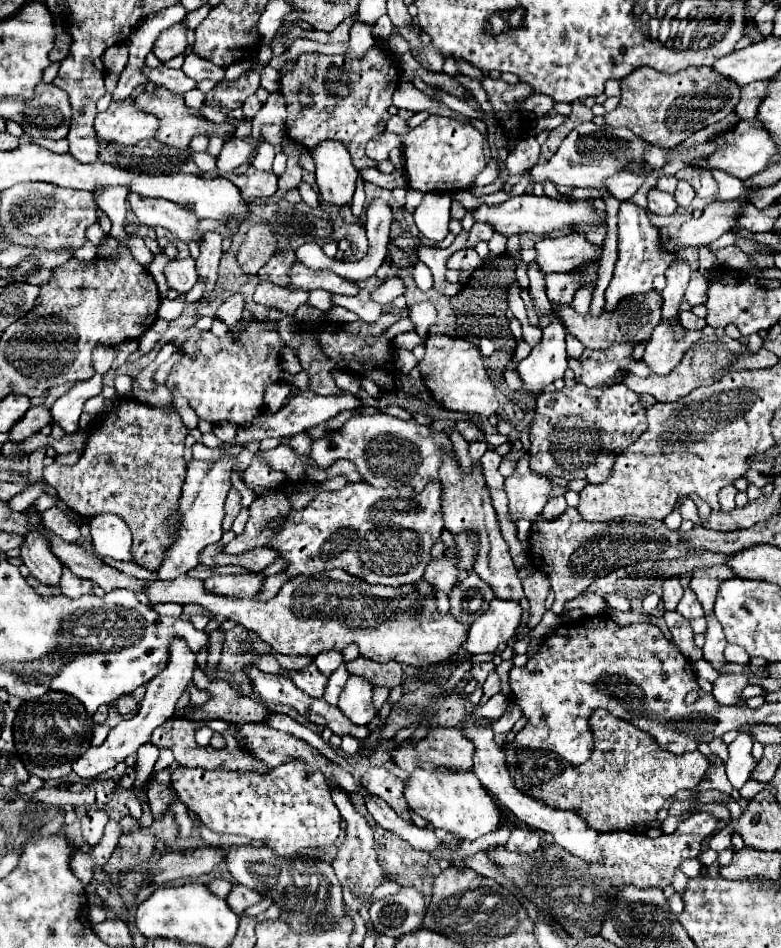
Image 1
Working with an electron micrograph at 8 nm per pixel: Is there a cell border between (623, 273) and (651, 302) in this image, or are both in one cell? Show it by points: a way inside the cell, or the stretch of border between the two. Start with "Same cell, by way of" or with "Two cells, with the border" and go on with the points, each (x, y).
Two cells, with the border (604, 310), (606, 310), (607, 312), (612, 312), (624, 299), (639, 294), (644, 294), (648, 291), (653, 290)

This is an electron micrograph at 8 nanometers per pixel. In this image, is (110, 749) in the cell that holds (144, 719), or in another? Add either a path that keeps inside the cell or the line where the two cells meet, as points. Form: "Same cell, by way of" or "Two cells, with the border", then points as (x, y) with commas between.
Same cell, by way of (128, 747)

